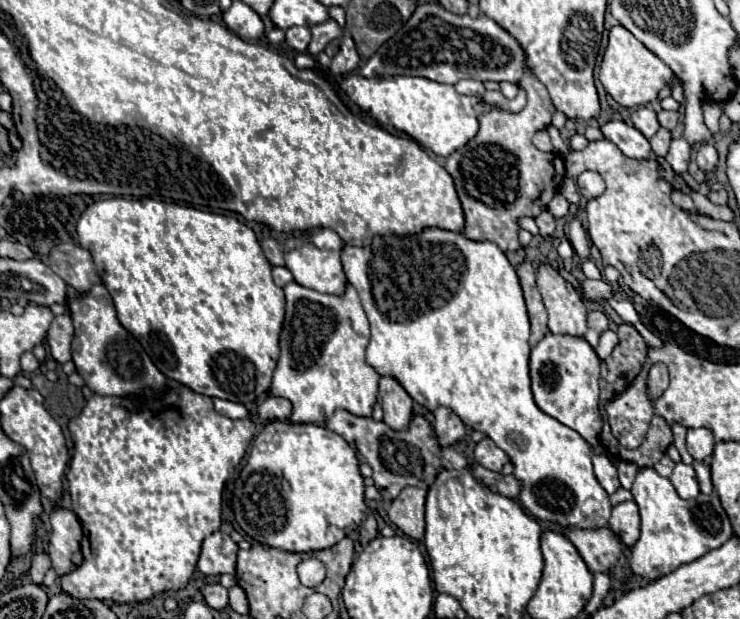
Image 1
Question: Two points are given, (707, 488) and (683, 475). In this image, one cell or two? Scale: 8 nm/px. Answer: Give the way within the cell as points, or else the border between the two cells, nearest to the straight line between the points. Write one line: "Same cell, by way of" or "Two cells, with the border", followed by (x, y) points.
Two cells, with the border (693, 465), (693, 468), (695, 469), (697, 475), (697, 480), (699, 481), (699, 488), (701, 494)

